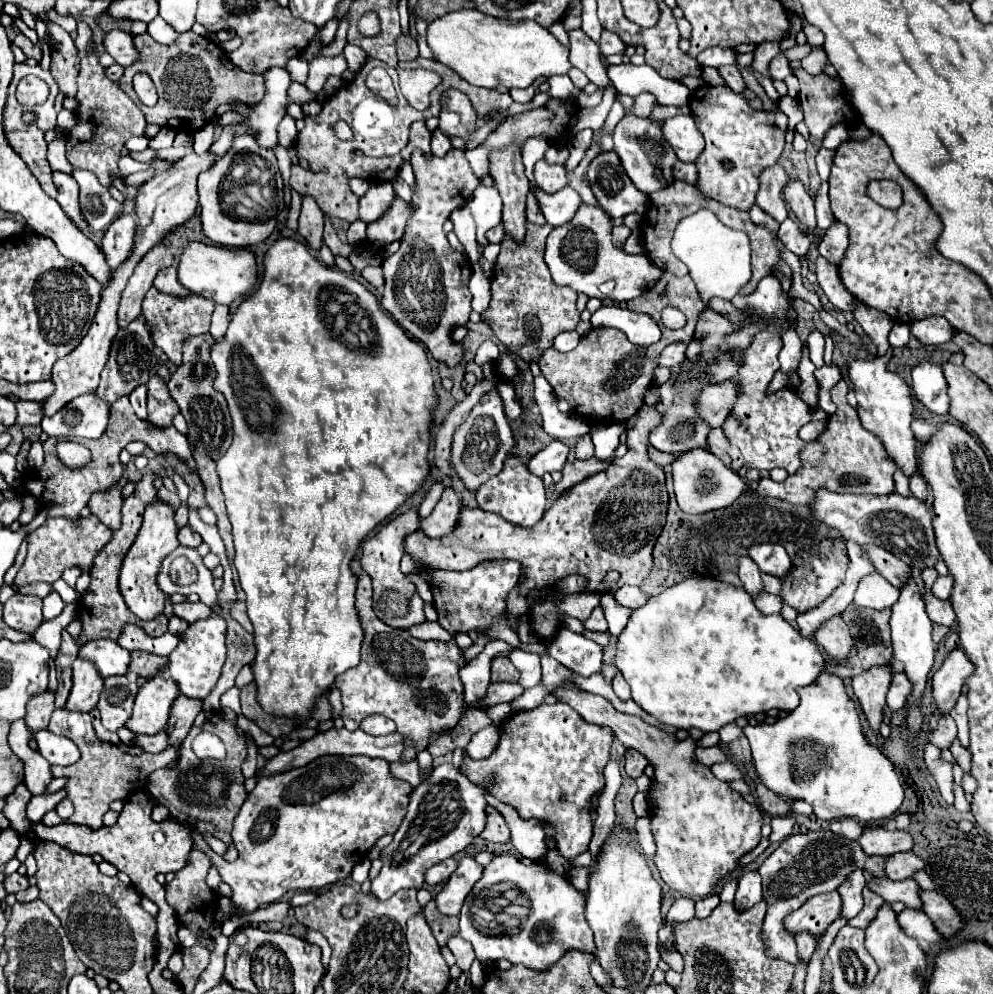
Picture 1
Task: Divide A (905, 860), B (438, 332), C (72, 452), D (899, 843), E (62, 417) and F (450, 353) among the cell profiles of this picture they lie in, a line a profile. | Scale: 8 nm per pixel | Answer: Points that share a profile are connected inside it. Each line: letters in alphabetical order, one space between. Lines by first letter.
A
B F
C
D
E

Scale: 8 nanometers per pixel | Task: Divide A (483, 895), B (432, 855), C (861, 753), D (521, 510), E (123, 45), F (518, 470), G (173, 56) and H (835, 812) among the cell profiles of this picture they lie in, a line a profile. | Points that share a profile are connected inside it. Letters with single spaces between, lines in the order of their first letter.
A
B
C H
D F
E
G

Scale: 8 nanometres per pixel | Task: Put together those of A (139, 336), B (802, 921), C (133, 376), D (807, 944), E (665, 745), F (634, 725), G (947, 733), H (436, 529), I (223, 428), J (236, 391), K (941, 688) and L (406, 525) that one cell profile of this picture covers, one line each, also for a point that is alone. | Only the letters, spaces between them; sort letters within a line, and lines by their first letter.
A C
B
D
E F
G
H
I
J
K
L

